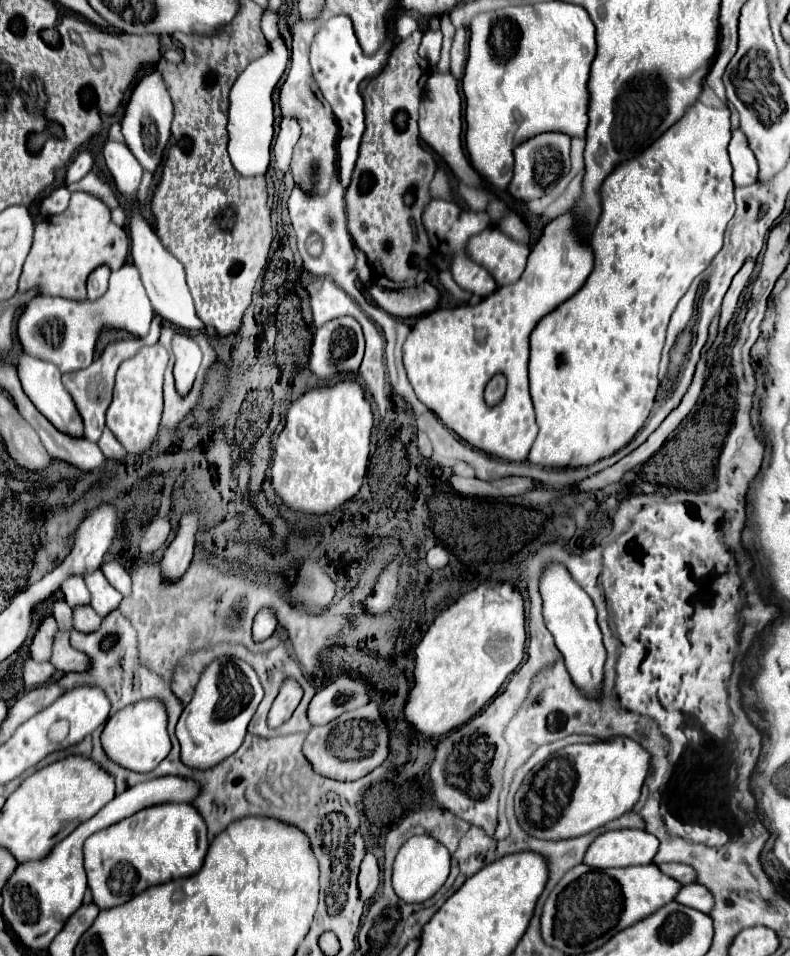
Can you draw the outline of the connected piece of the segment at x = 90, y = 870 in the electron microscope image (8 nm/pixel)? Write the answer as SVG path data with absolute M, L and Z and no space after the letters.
M158 804L144 808L134 816L92 834L84 842L84 868L88 874L88 888L92 892L94 904L98 904L100 910L114 908L130 900L132 894L136 896L150 886L192 876L202 868L206 850L208 850L206 824L202 816L194 808L190 808L190 804Z

